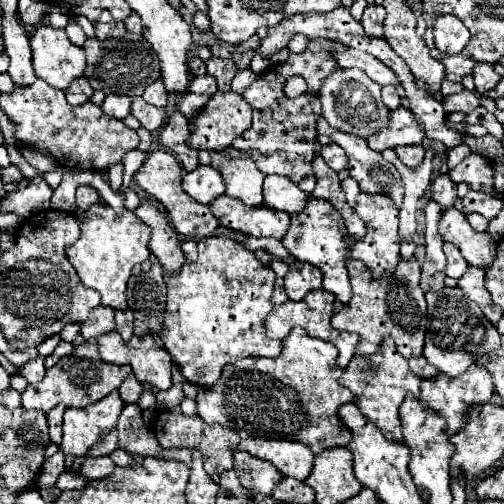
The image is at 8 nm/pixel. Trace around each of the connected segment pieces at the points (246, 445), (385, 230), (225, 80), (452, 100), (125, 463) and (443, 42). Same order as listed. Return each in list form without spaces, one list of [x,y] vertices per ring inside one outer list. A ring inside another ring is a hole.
[[[244,439],[238,445],[240,451],[248,451],[258,459],[270,461],[280,473],[298,477],[304,481],[314,467],[314,453],[310,447],[294,441],[278,441],[278,439]]]
[[[360,193],[360,197],[356,199],[356,207],[354,211],[358,213],[358,217],[366,223],[366,235],[364,239],[356,241],[350,249],[350,257],[352,259],[360,259],[364,261],[374,277],[390,277],[390,273],[394,273],[394,265],[398,265],[398,253],[400,253],[400,241],[398,241],[398,209],[392,203],[392,199],[384,197],[384,195],[364,195]]]
[[[212,57],[212,59],[206,61],[206,67],[208,67],[208,73],[216,77],[218,91],[222,91],[222,93],[230,91],[230,81],[236,75],[234,61],[232,59],[216,59],[216,57]]]
[[[464,91],[464,93],[458,93],[458,95],[450,95],[450,97],[444,97],[446,105],[446,113],[454,113],[454,111],[464,111],[464,113],[470,113],[472,109],[476,109],[480,105],[480,97],[478,93],[474,91]]]
[[[116,448],[109,456],[116,466],[128,467],[133,462],[131,455],[120,448]]]
[[[454,15],[438,17],[433,27],[433,35],[436,47],[448,55],[462,51],[470,39],[468,29]]]

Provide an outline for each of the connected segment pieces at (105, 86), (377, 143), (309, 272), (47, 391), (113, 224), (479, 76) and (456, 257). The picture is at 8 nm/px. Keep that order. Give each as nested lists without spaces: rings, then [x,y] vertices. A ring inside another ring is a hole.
[[[128,33],[124,39],[112,41],[98,41],[88,39],[84,43],[86,49],[86,71],[84,77],[90,79],[94,89],[102,89],[108,93],[122,93],[128,97],[138,97],[144,93],[144,87],[160,79],[160,61],[156,53],[150,49],[150,43],[142,35]]]
[[[402,105],[390,113],[390,125],[386,129],[380,129],[366,141],[374,151],[384,151],[388,147],[398,147],[398,145],[422,145],[424,137],[426,133],[420,121],[416,121],[414,113],[410,113],[410,109]]]
[[[290,261],[290,271],[284,277],[284,289],[290,299],[300,301],[306,297],[306,293],[318,287],[322,287],[322,273],[314,265],[302,261]]]
[[[84,343],[84,357],[72,353],[62,357],[54,367],[46,371],[46,377],[36,383],[28,385],[26,391],[22,393],[22,407],[24,409],[40,409],[40,411],[50,411],[56,405],[66,405],[66,407],[86,407],[94,401],[100,401],[108,393],[120,387],[120,383],[132,373],[130,365],[110,365],[100,359],[98,355],[98,343]]]
[[[102,201],[92,205],[84,213],[84,223],[80,225],[80,239],[66,249],[70,263],[78,271],[80,281],[96,289],[102,295],[102,305],[112,309],[126,309],[126,283],[132,275],[134,265],[142,265],[150,259],[148,241],[150,241],[150,227],[142,225],[138,217],[130,211],[118,215],[114,209],[104,207]]]
[[[478,63],[474,67],[474,83],[476,83],[476,91],[478,93],[490,93],[490,89],[494,89],[494,85],[498,85],[500,75],[492,69],[490,63]]]
[[[444,243],[444,253],[448,257],[448,265],[446,265],[446,275],[452,279],[460,279],[462,273],[466,273],[466,269],[470,267],[466,263],[466,259],[460,255],[460,251],[452,245],[452,243]]]

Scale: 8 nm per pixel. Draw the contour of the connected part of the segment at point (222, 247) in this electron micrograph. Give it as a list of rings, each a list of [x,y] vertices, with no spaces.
[[[226,237],[198,241],[198,261],[186,263],[176,277],[164,275],[168,301],[160,337],[192,385],[208,389],[228,363],[244,357],[278,357],[282,341],[264,335],[264,319],[274,309],[274,279],[274,271],[264,267],[252,251]]]

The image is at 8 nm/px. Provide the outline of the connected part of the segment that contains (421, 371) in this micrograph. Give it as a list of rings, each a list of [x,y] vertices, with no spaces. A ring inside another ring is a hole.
[[[412,357],[412,359],[408,359],[408,363],[410,363],[410,371],[422,379],[434,377],[438,373],[438,369],[434,369],[434,365],[430,365],[424,357]]]

